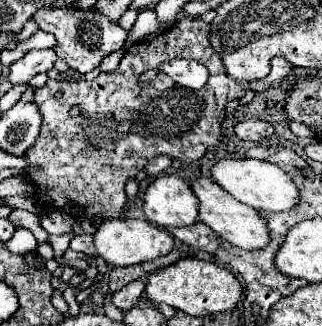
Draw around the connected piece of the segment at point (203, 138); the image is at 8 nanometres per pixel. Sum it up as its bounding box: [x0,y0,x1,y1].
[23,17,251,221]

